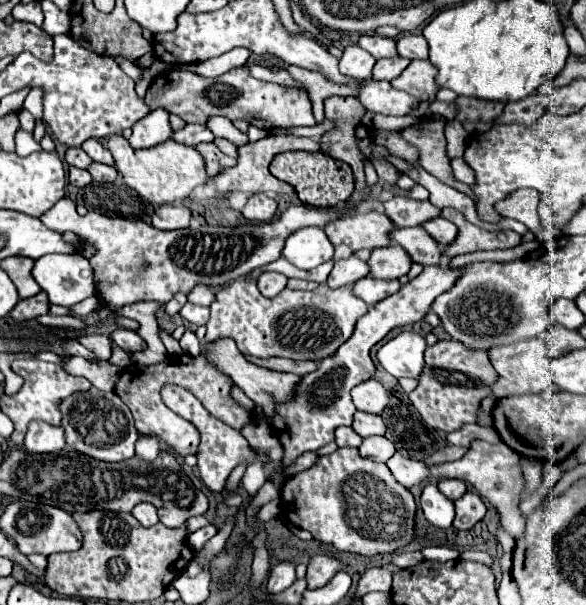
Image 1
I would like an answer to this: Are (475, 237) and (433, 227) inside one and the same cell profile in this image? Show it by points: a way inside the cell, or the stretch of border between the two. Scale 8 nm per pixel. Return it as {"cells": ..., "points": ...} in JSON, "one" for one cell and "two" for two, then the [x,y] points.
{"cells":"two","points":[[440,215],[443,218],[446,218],[447,220],[453,222],[453,224],[456,224],[458,230],[456,240],[453,240],[452,244],[442,247]]}

